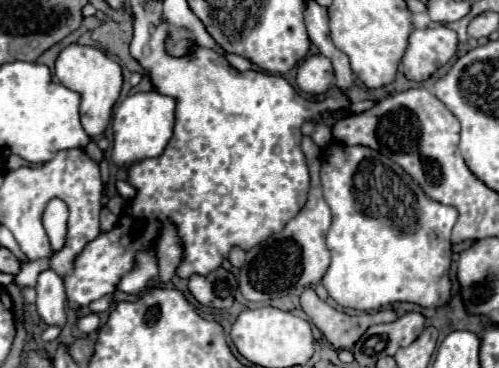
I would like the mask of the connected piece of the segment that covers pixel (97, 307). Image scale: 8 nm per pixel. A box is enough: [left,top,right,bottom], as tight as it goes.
[90,293,114,313]

